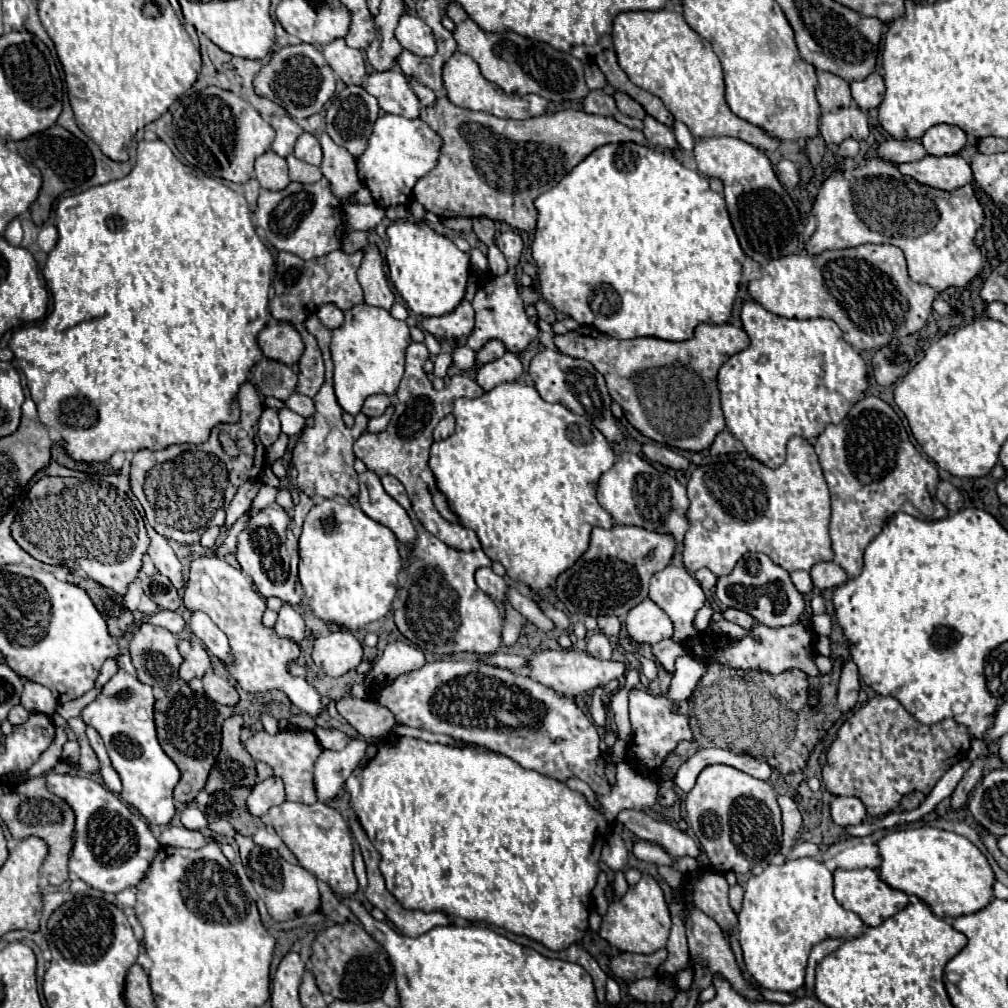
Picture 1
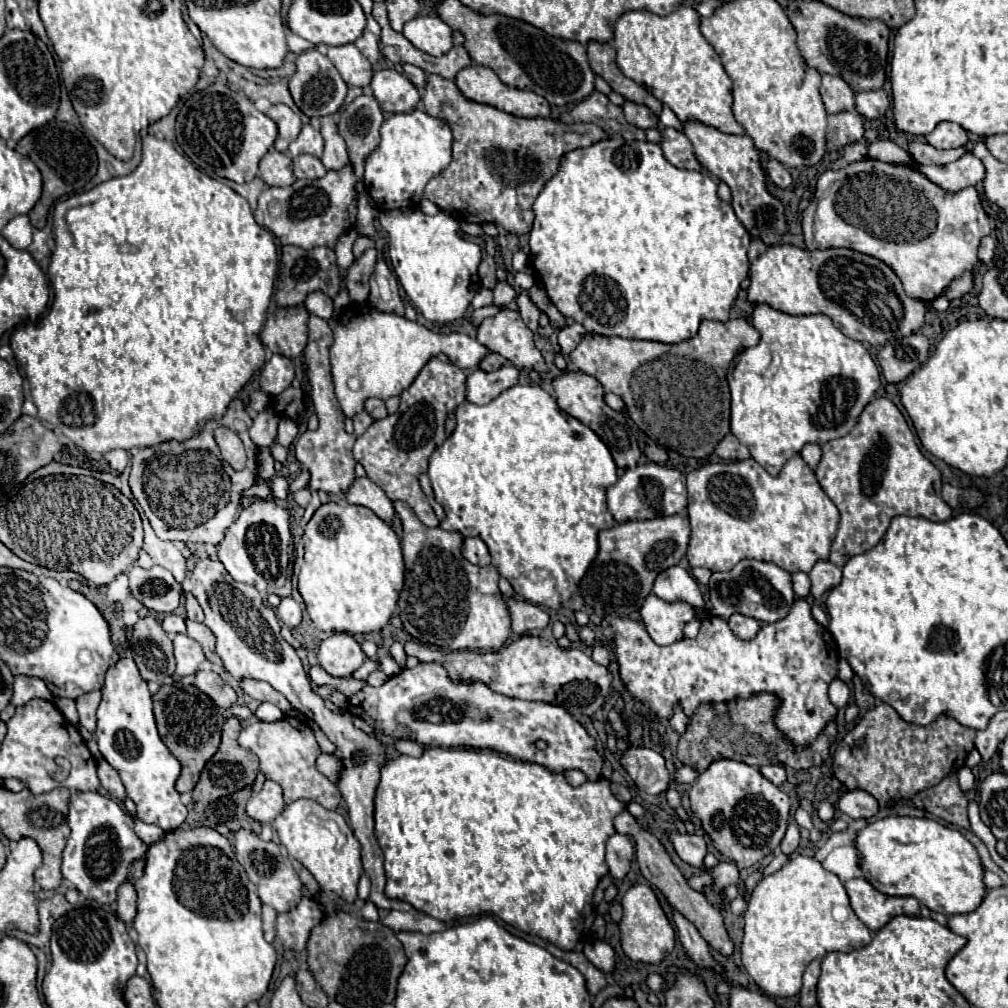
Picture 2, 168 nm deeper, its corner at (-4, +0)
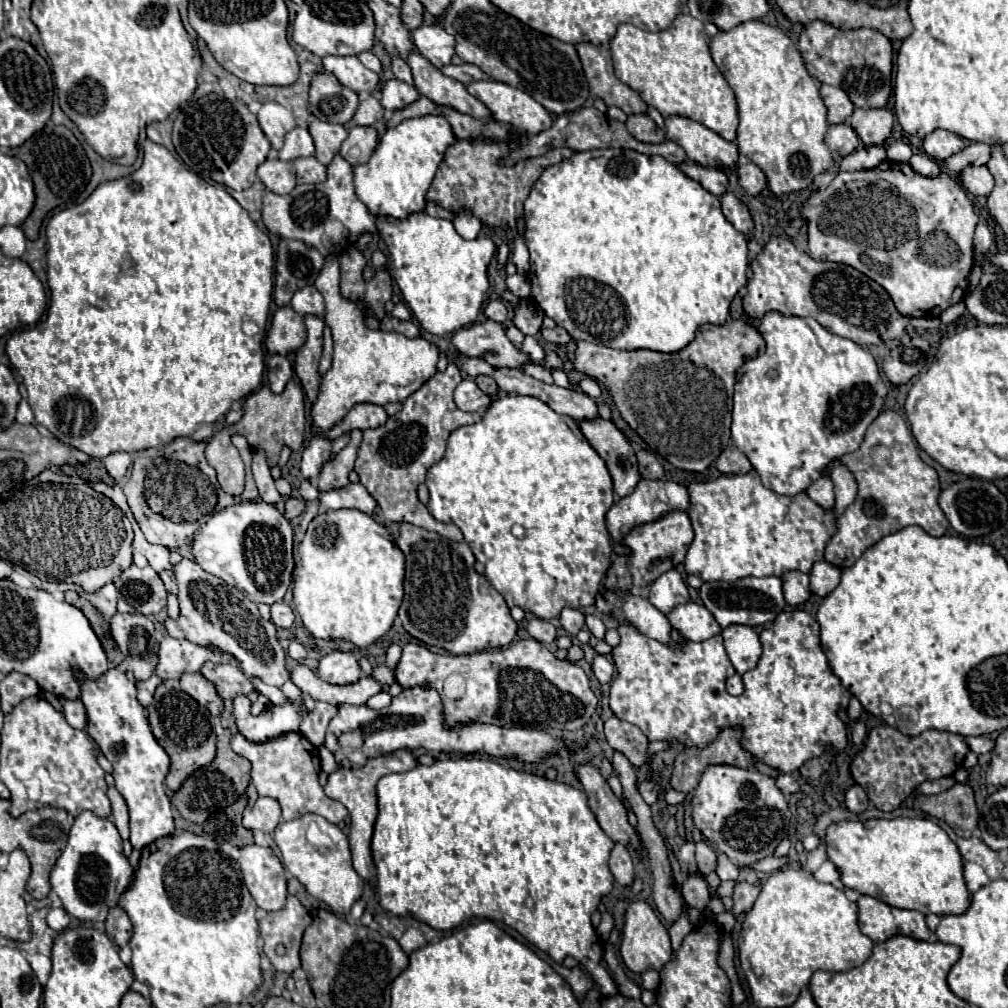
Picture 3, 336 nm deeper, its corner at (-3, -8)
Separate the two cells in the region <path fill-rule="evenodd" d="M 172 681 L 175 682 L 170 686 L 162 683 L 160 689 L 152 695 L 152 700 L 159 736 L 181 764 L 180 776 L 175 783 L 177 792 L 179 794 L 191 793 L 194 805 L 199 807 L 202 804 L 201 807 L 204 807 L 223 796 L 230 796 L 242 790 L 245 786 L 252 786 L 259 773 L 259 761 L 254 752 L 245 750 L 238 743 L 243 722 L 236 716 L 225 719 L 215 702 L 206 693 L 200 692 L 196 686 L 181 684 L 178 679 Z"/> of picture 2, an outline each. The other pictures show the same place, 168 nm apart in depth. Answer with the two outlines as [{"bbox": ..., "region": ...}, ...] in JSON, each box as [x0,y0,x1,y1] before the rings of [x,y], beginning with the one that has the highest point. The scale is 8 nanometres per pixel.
[{"bbox":[152,679,225,794],"region":[[[178,679],[172,681],[175,682],[170,686],[162,683],[160,689],[152,695],[153,714],[162,742],[181,764],[175,788],[179,794],[191,793],[206,762],[220,747],[221,728],[225,718],[215,702],[196,686],[181,684]]]},{"bbox":[191,716,259,807],"region":[[[231,716],[223,722],[220,747],[214,756],[206,762],[198,782],[196,782],[191,792],[196,807],[199,807],[200,804],[202,804],[201,807],[204,807],[219,798],[223,798],[223,796],[230,796],[234,792],[242,790],[245,786],[252,786],[255,781],[259,773],[258,756],[251,750],[245,750],[238,743],[242,725],[243,722],[236,716]]]}]

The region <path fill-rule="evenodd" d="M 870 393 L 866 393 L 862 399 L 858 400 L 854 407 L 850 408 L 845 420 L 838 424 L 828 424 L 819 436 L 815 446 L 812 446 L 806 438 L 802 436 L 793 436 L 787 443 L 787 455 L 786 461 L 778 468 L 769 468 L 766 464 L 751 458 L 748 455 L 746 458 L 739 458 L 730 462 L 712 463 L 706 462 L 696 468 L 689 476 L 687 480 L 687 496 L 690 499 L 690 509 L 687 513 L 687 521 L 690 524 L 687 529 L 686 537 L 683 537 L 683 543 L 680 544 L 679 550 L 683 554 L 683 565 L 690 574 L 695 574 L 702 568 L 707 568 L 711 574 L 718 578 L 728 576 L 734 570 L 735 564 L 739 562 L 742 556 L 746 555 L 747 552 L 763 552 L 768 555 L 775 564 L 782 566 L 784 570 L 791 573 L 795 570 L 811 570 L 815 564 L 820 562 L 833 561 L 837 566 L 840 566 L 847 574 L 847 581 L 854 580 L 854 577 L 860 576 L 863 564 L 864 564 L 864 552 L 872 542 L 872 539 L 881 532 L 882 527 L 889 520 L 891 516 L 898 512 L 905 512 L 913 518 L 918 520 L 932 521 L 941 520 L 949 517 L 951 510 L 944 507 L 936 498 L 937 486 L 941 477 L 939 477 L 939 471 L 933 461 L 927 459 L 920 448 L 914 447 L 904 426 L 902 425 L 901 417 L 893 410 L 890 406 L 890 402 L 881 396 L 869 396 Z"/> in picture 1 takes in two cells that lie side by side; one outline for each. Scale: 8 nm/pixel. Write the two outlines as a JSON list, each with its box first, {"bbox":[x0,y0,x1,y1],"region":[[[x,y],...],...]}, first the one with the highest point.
[{"bbox":[814,394,951,581],"region":[[[869,394],[850,408],[845,420],[826,425],[814,446],[831,494],[833,562],[846,572],[847,581],[860,576],[868,544],[894,514],[905,512],[924,521],[941,520],[951,514],[936,498],[941,477],[935,463],[910,442],[890,402]]]},{"bbox":[679,436,834,578],"region":[[[793,436],[788,441],[786,461],[778,468],[769,468],[748,455],[733,462],[706,462],[697,467],[687,481],[685,488],[690,499],[687,521],[690,526],[679,550],[683,554],[683,565],[690,574],[707,568],[714,576],[723,578],[732,573],[735,564],[747,552],[763,552],[789,573],[809,571],[815,564],[833,561],[834,549],[829,532],[830,489],[815,448],[806,438]]]}]

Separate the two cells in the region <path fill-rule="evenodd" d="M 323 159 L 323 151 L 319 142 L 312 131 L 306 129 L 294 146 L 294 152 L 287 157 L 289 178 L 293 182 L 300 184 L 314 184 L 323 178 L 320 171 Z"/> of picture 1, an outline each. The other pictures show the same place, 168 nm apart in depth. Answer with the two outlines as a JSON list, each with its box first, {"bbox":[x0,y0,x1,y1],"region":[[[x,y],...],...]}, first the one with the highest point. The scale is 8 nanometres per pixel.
[{"bbox":[294,129,323,166],"region":[[[306,129],[294,146],[294,156],[308,162],[313,166],[321,166],[323,159],[323,151],[319,142],[319,137],[316,137],[312,131]]]},{"bbox":[285,153,323,184],"region":[[[294,153],[285,157],[285,160],[287,160],[289,178],[293,182],[314,184],[314,182],[318,182],[318,180],[323,178],[319,166],[313,166],[312,164],[308,164],[308,162],[303,162],[303,160],[296,158]]]}]

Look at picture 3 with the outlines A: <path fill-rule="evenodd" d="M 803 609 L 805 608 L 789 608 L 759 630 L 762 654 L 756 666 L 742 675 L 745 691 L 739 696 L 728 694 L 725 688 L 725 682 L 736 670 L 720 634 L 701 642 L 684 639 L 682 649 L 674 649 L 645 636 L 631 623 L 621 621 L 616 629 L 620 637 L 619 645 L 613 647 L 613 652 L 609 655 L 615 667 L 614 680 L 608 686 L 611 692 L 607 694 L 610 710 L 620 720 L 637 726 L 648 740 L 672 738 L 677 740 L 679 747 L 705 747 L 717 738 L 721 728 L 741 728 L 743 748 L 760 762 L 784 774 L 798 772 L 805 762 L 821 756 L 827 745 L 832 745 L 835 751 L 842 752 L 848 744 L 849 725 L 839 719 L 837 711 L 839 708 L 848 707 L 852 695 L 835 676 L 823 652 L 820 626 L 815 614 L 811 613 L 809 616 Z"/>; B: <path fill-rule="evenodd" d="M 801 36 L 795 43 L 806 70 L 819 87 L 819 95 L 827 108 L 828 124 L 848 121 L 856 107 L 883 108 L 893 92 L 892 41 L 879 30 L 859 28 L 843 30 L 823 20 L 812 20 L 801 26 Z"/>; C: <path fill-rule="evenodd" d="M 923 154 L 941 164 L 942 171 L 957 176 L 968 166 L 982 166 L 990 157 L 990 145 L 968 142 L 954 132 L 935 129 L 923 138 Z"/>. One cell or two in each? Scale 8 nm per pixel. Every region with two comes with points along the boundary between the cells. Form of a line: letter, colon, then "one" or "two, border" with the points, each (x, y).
A: one
B: two, border (819, 84), (824, 82), (838, 86), (855, 107)
C: two, border (969, 142), (954, 153), (940, 163)

